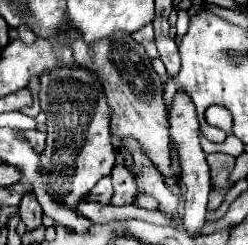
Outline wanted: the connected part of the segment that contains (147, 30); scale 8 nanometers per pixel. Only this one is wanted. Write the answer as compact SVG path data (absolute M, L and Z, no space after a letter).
M148 24L148 26L140 28L136 34L132 34L132 38L134 38L138 44L142 44L142 46L144 46L144 50L146 50L146 54L148 54L148 58L150 58L150 60L154 60L154 58L158 58L158 56L160 56L160 54L158 54L158 50L156 50L156 42L154 42L154 28L152 28L152 24Z

